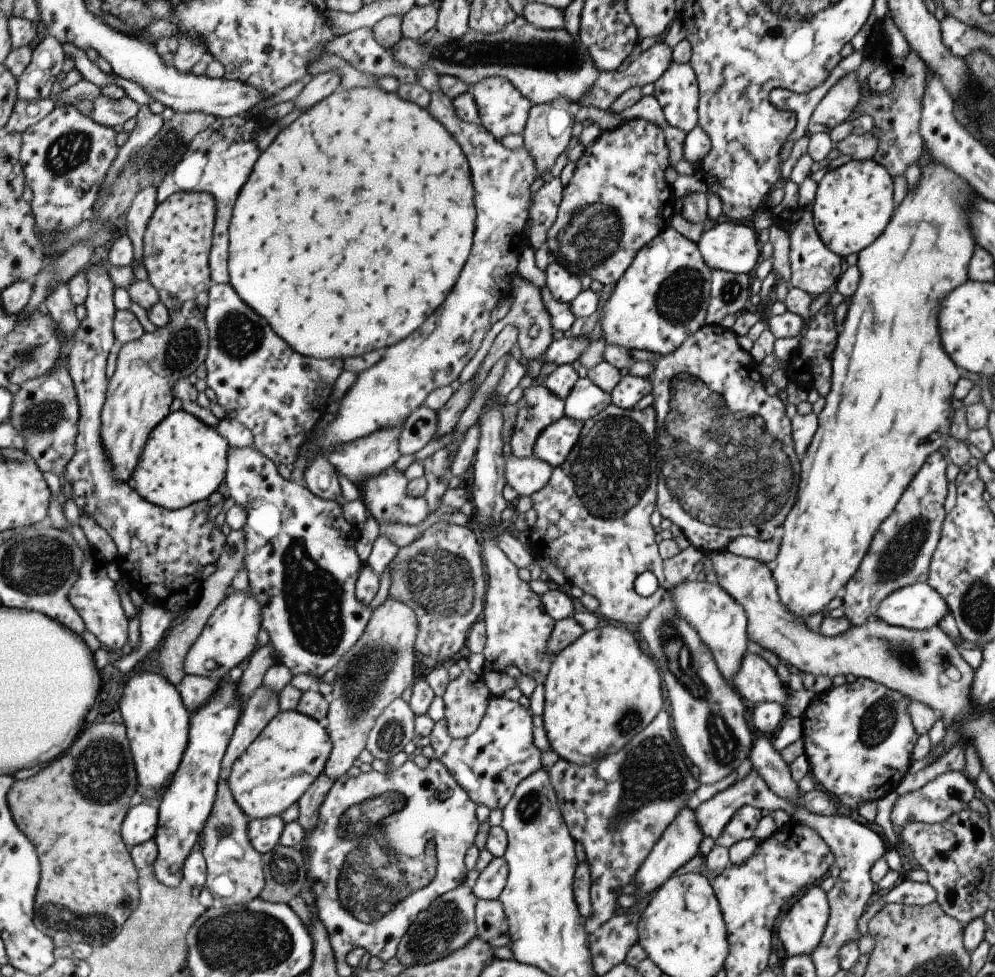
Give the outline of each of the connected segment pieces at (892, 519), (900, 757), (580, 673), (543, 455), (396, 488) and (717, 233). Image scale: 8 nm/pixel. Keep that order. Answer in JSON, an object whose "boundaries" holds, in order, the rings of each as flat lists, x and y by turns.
{"boundaries":[[[942,450,932,452,901,494,893,512,873,534,873,540,870,540,858,569,840,593,844,617,851,625,857,626,874,618,875,609,889,593,913,583,926,582,929,563,946,515,943,500,947,492,947,464,948,460]],[[863,677,856,678,851,684,844,683,831,687,827,692,814,694,802,712,800,739,809,763,809,776,816,786,830,793,835,802,842,802,851,810,856,810,863,802,879,800,893,791,896,784,907,774,911,750,918,737,907,712,909,701,910,699,900,692]],[[606,622,605,626,585,631,558,652,543,681,543,726,551,751,559,759,577,766,595,764,610,754,622,751,625,744,649,724,663,706,662,675,652,658,645,656,630,631]],[[569,417,546,426,533,443,533,457,544,460,551,468,560,465,577,440,583,423]],[[389,465,384,471,379,471,376,475,367,477,357,486,358,498,364,504,366,511,376,520,377,524,420,524,429,514,428,504,421,497,410,497,406,493,406,486,409,481,404,474]],[[738,222,708,224,696,245,710,269,732,273,751,272,760,255,755,232]]]}

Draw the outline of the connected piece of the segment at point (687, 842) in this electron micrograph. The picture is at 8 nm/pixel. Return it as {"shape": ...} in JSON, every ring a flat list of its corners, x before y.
{"shape":[[685,805,677,813,677,816,674,816,673,822,664,828,660,839,651,847,650,853,637,869,633,883,637,884,638,889,632,895,636,898,636,902,638,903,643,896,655,890,655,888,658,889,677,868,681,868,685,862,697,855,697,847,703,837,704,834,698,827,695,818,695,811]]}

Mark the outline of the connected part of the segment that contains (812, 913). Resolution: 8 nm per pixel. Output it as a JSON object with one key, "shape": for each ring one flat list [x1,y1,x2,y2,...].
{"shape":[[811,885,781,918,777,932,787,957,810,955,819,944,828,919,826,894]]}

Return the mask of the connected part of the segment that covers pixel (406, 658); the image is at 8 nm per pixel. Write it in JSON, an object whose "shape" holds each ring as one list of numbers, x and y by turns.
{"shape":[[389,596,372,610,364,631,357,642,337,661,333,670,336,674,331,683,332,690,328,697,328,711,326,712,327,727,332,747,325,761,322,772,333,782,341,778,351,768,353,760,363,750,370,728,383,709,400,696,401,692,413,682,413,664,419,655,415,652,414,640,417,634,418,622,415,613,405,604]]}

